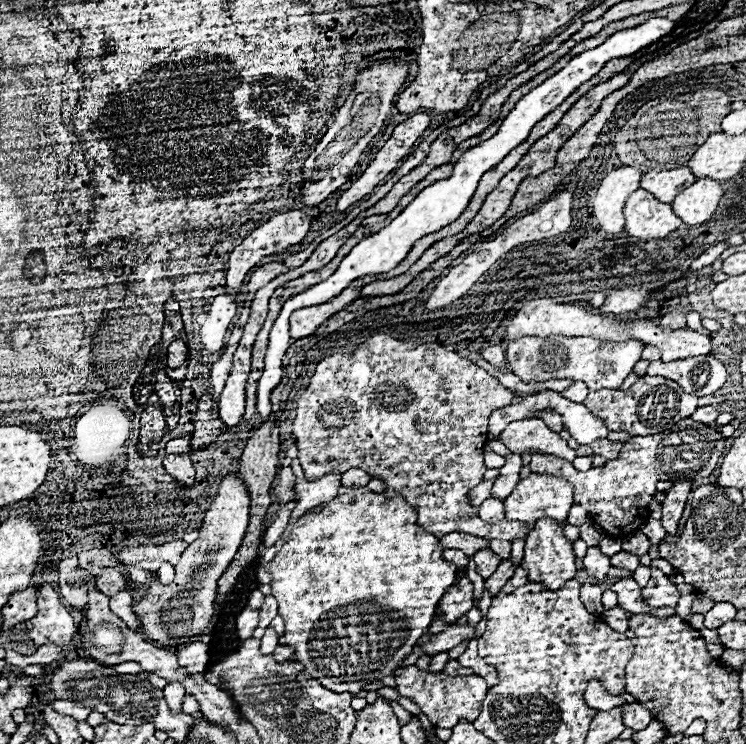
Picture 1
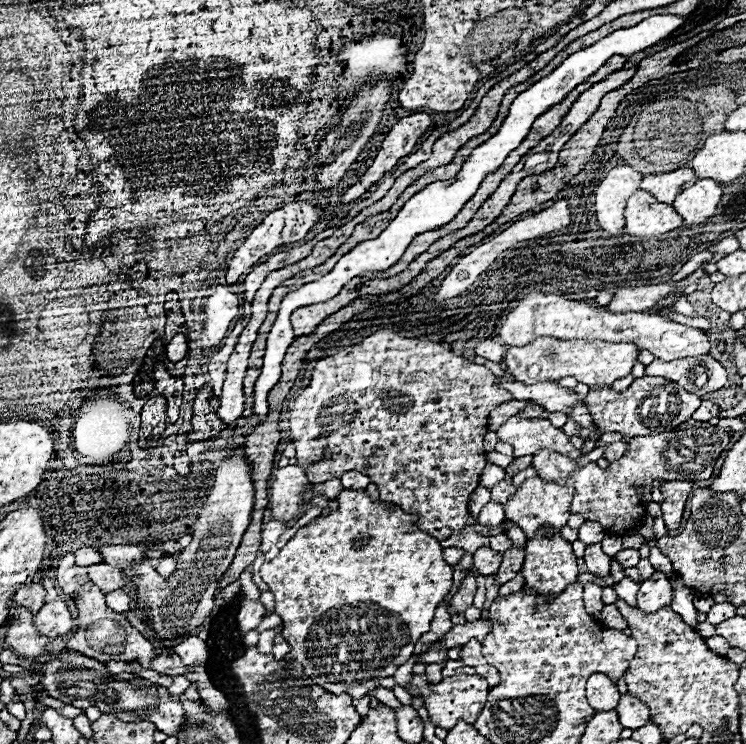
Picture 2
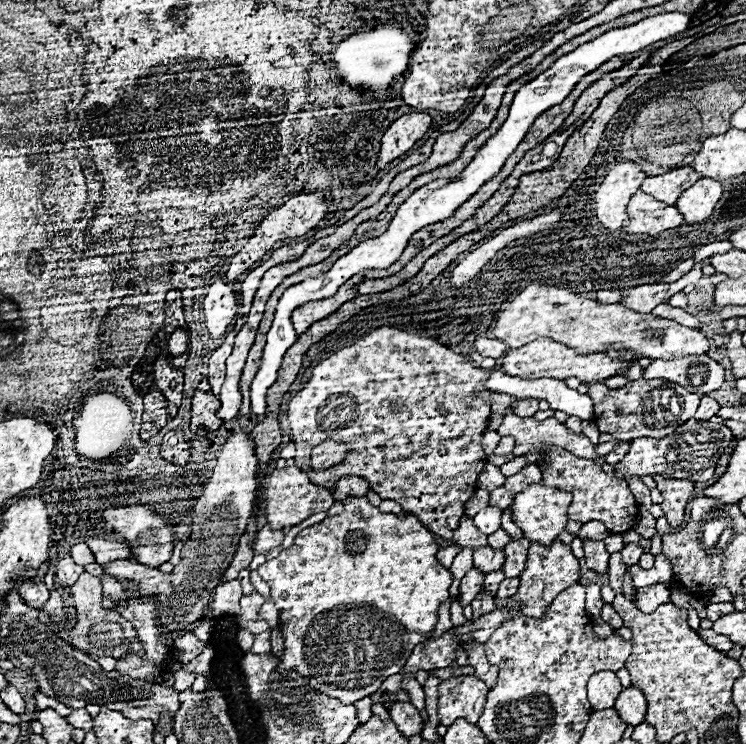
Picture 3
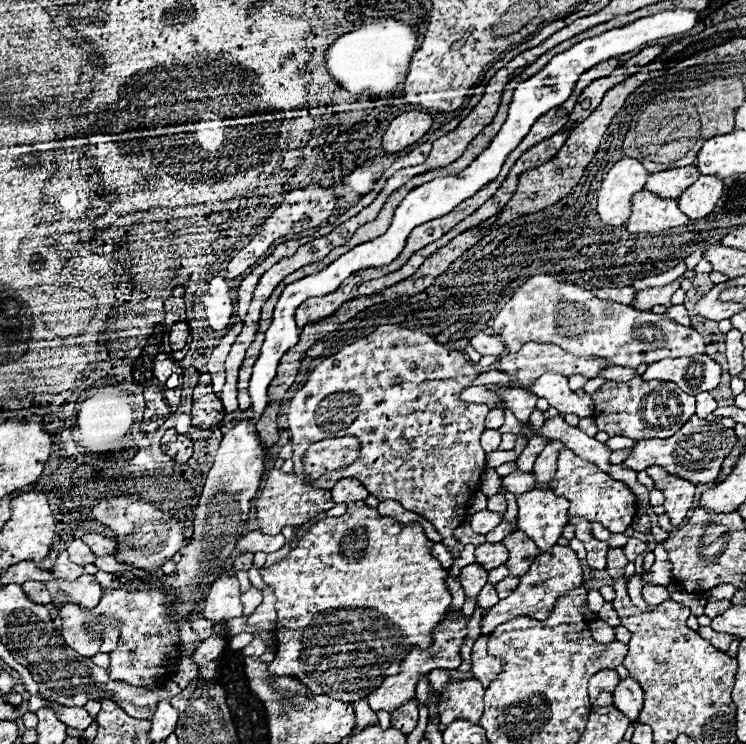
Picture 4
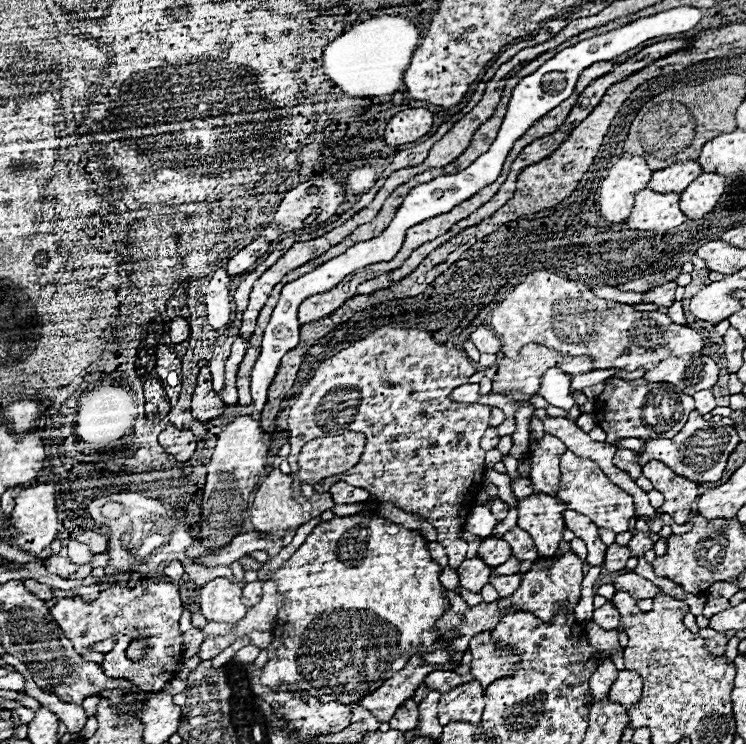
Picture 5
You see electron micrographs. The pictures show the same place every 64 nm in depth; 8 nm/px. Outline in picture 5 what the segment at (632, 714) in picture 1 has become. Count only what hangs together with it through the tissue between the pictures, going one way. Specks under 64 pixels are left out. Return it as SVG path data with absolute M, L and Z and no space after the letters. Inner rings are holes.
M620 670L616 682L610 688L610 700L620 702L622 706L636 704L642 696L642 676L632 670Z

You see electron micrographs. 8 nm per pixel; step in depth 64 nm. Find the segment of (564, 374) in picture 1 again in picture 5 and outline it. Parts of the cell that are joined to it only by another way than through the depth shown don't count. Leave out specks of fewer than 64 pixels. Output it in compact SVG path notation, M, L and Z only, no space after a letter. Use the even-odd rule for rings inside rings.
M528 344L526 348L522 348L522 356L520 360L510 360L510 358L502 358L498 362L498 372L492 378L492 394L506 394L506 392L520 392L526 396L536 396L540 390L540 382L542 376L548 368L558 368L570 376L576 374L584 374L592 370L590 360L586 360L586 356L560 356L558 352L540 346L540 344Z

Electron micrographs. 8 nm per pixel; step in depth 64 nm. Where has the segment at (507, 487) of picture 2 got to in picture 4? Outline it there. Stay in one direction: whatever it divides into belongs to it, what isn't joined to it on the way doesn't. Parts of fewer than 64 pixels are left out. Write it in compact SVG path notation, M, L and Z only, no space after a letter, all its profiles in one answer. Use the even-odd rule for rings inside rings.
M502 494L490 496L490 498L488 498L488 510L494 510L494 512L498 512L500 516L504 516L504 512L506 512L506 500L504 500L504 496L502 496Z

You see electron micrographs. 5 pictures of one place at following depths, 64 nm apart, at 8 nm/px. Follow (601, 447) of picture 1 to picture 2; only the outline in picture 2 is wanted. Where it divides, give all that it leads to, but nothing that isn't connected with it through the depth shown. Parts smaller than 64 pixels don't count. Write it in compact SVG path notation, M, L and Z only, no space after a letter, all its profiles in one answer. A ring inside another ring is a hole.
M614 442L614 444L608 444L608 446L606 446L604 458L606 458L608 462L614 462L614 460L618 460L624 452L626 452L626 442Z

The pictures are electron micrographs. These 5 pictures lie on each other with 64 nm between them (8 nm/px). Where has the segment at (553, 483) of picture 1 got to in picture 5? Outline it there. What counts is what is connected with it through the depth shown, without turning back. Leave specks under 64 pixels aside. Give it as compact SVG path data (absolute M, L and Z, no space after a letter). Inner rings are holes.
M532 494L518 502L518 526L532 536L540 558L550 558L558 550L566 528L562 510L566 504L548 494Z

